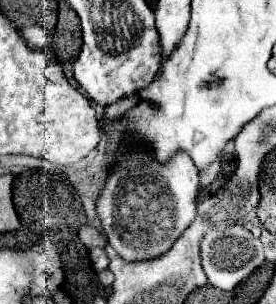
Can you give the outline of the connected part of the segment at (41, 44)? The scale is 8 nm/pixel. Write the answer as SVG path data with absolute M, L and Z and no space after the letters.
M30 25L30 27L18 27L18 29L24 35L26 43L34 49L46 49L52 44L52 35L44 27Z

